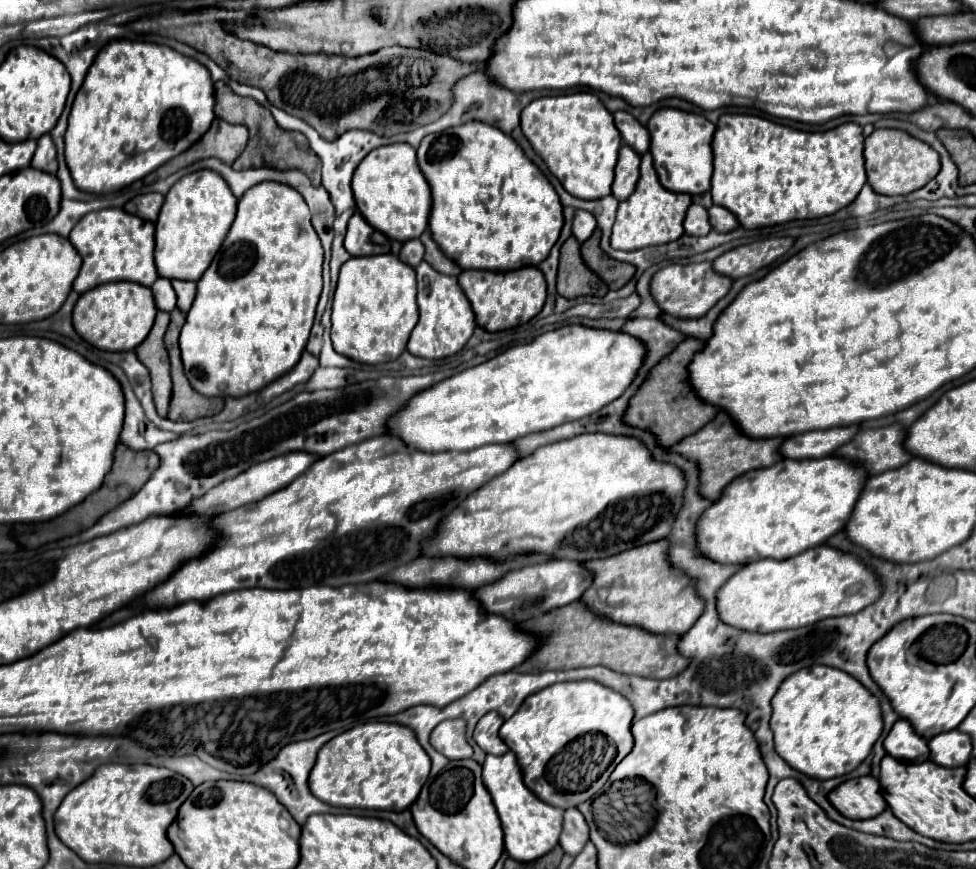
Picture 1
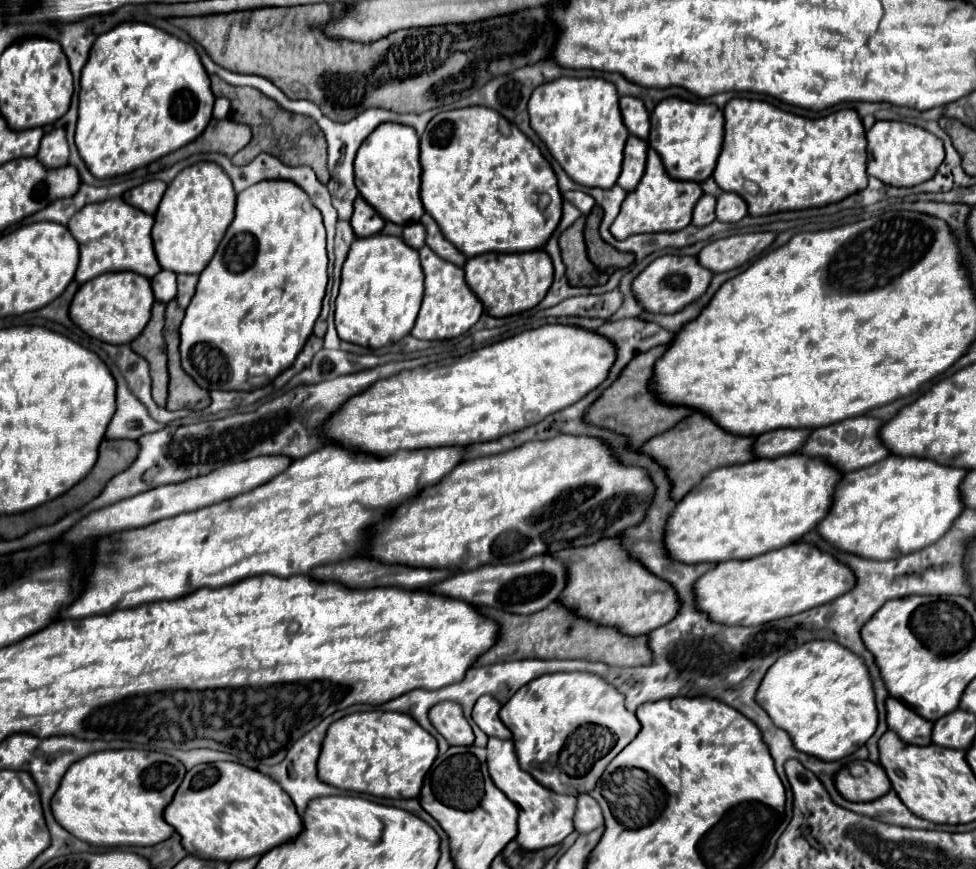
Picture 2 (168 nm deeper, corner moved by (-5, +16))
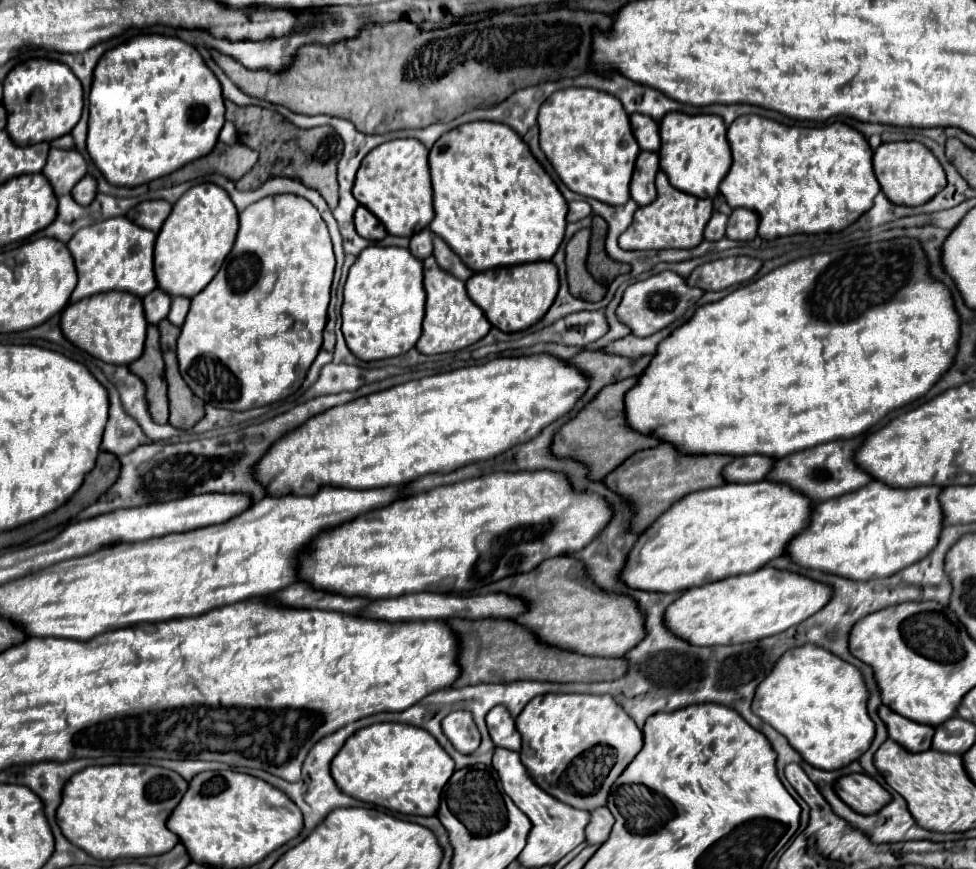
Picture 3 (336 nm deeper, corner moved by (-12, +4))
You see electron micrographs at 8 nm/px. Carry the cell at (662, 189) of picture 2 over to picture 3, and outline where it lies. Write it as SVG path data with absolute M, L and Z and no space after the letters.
M658 172L656 176L658 198L638 208L634 214L634 224L618 238L622 250L662 250L662 248L694 248L704 240L704 226L712 218L712 200L710 198L696 198L686 192L676 190L670 186L668 176Z

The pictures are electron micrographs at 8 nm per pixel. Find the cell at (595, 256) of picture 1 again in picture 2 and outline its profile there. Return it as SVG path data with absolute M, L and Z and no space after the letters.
M595 206L591 216L587 216L587 226L585 226L587 254L589 254L589 260L595 262L595 266L601 272L613 274L619 268L631 266L635 262L635 256L631 252L619 252L613 246L609 246L605 240L601 240L599 236L601 218L603 218L603 210L599 206Z

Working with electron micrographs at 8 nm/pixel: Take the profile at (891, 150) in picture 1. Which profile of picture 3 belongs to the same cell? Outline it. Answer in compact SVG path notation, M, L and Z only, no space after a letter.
M888 142L874 150L874 172L886 198L900 206L920 206L932 200L944 186L946 174L934 154L920 142Z

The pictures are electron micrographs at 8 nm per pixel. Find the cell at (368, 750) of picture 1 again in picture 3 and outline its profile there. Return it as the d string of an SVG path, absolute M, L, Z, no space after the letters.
M374 724L352 734L332 760L332 778L352 798L384 806L400 814L434 816L440 794L454 774L454 760L426 730L408 724Z

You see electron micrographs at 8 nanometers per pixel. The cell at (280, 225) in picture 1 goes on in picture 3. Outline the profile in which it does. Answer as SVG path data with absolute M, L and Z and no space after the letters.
M280 194L280 196L268 196L264 200L254 202L240 214L240 230L234 242L234 248L230 256L226 256L222 268L218 274L212 278L212 282L190 300L190 310L186 316L186 322L182 324L182 332L178 338L176 354L178 354L178 364L180 364L180 374L184 382L190 386L190 390L202 398L206 404L212 404L216 408L226 408L226 410L250 410L256 406L266 406L278 400L284 400L292 392L296 392L306 378L306 372L314 358L318 356L318 350L322 346L322 330L326 326L326 308L330 302L330 286L332 286L332 274L334 274L334 252L328 236L328 228L318 214L318 210L300 196L294 194Z

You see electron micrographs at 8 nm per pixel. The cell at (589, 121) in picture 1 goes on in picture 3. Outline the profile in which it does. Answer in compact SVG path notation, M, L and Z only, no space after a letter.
M592 88L558 90L542 104L538 126L542 152L572 192L610 206L630 200L630 178L640 148L618 98Z

